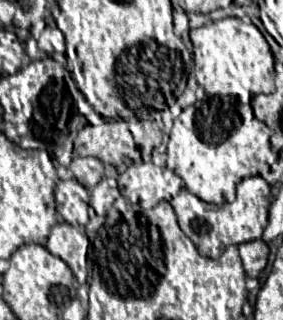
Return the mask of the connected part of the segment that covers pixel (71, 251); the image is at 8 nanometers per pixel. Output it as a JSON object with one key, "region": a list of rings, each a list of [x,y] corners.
{"region":[[[63,221],[51,229],[47,241],[47,249],[69,265],[69,269],[73,271],[75,279],[81,285],[87,281],[87,247],[89,247],[89,239],[83,233],[83,229]]]}

